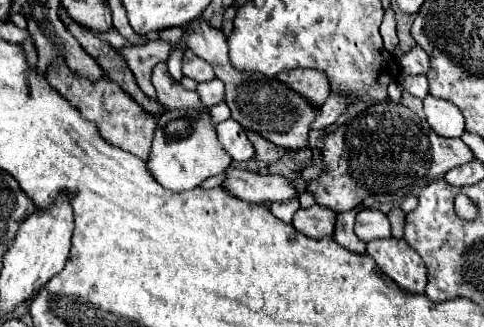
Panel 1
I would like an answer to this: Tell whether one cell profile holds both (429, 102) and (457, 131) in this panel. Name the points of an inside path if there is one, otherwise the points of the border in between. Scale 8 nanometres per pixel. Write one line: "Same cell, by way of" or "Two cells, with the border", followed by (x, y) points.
Same cell, by way of (441, 117)

